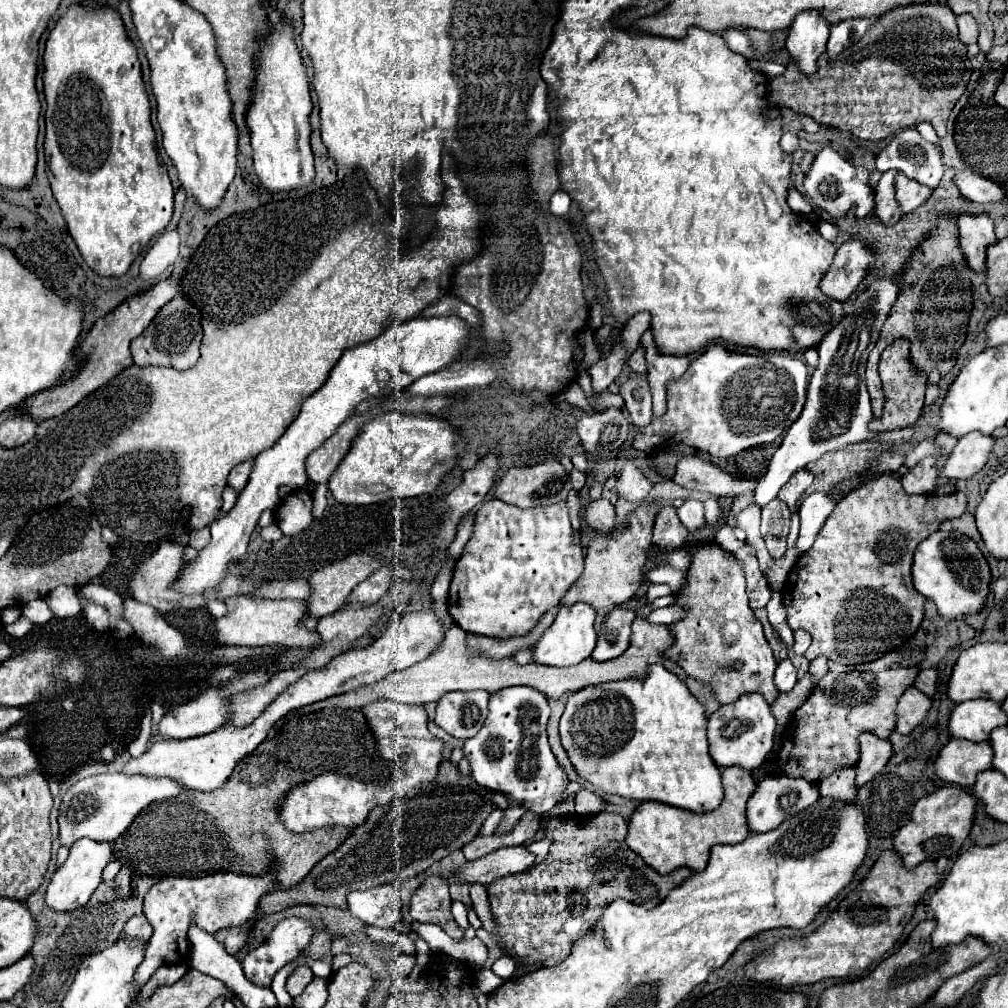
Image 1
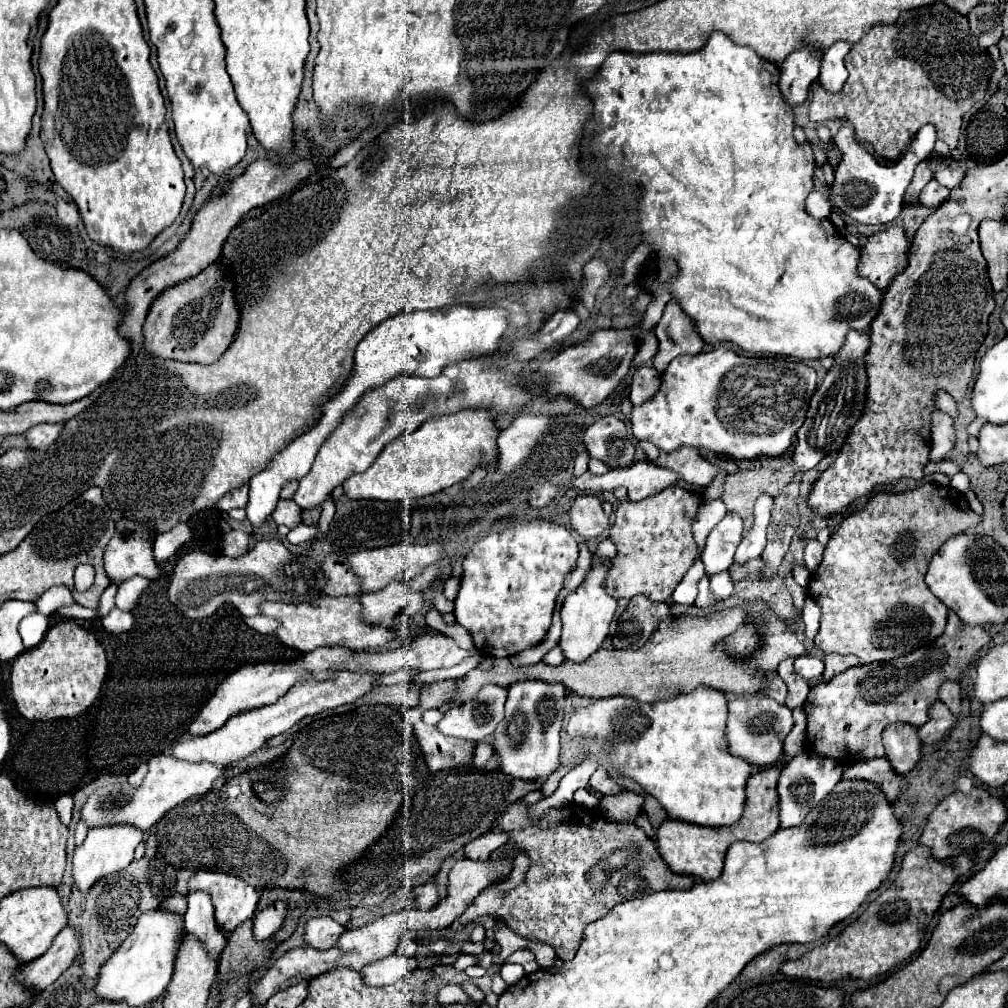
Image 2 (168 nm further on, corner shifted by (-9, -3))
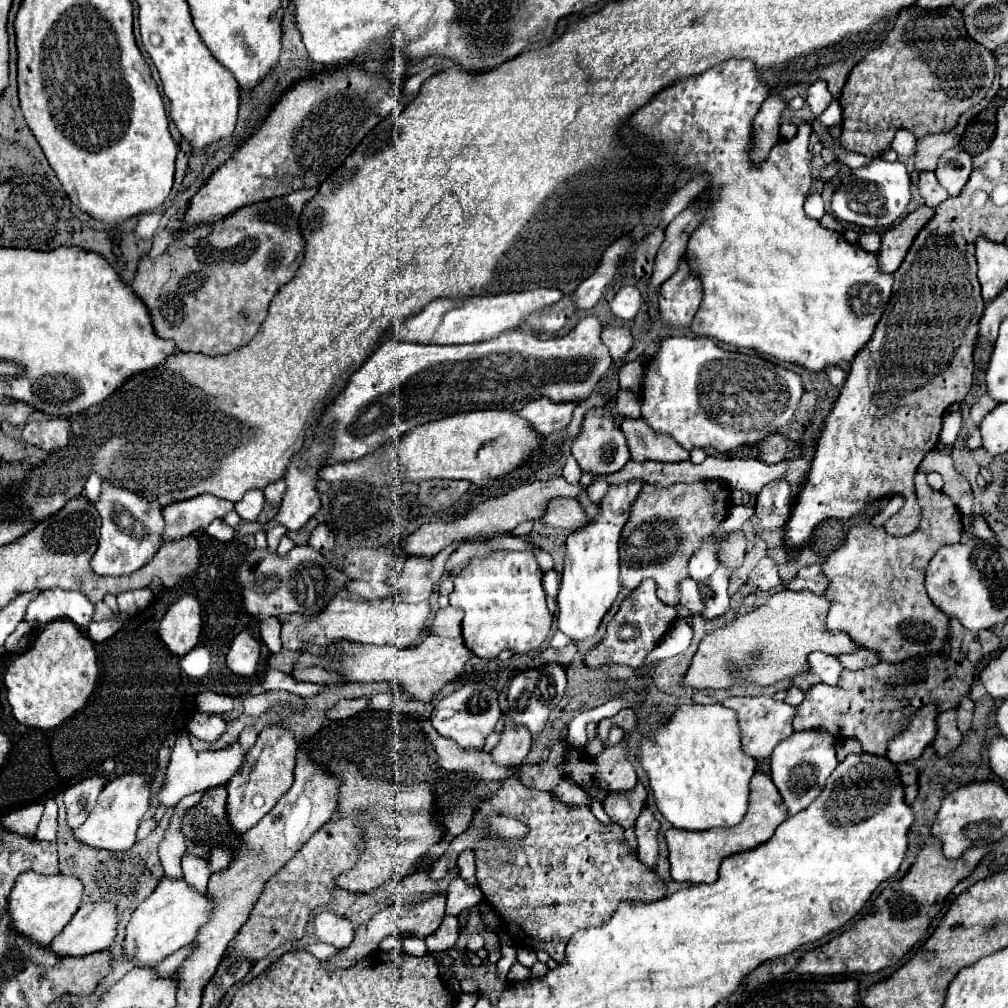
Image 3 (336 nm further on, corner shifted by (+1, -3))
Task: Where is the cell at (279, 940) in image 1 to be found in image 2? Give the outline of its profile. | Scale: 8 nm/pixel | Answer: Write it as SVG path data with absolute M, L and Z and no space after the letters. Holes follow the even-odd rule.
M315 917L305 925L305 943L315 949L331 949L347 929L331 917Z

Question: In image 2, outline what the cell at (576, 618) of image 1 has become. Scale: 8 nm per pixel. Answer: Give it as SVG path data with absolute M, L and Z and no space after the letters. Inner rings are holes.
M593 559L593 567L587 573L585 581L565 597L561 607L561 619L563 619L563 635L559 645L563 647L565 659L571 661L585 661L591 653L601 649L603 641L609 633L609 623L617 609L617 599L605 593L605 577L611 569L611 559Z

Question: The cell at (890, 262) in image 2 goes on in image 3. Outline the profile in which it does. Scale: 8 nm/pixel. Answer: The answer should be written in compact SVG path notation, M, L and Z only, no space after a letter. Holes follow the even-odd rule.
M923 205L917 211L909 213L899 225L881 233L881 247L877 251L877 261L879 261L881 273L895 273L899 269L913 239L917 237L917 233L923 229L923 225L931 217L933 217L933 209Z

